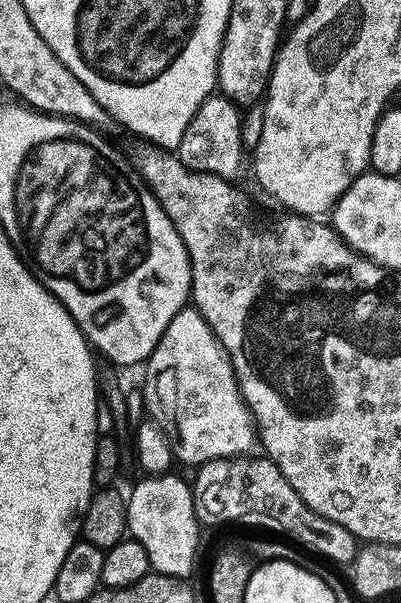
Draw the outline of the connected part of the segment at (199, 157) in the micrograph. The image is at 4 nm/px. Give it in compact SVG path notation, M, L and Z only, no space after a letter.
M209 96L196 109L178 147L178 157L191 170L216 174L227 180L235 179L244 162L246 147L240 135L242 110L237 103L223 96Z

